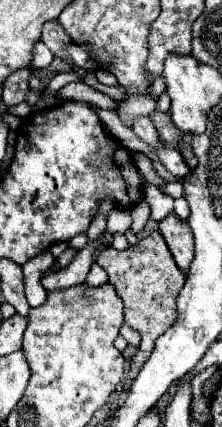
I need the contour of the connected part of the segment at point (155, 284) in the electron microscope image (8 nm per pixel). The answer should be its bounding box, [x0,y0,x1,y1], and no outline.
[97,231,185,407]

